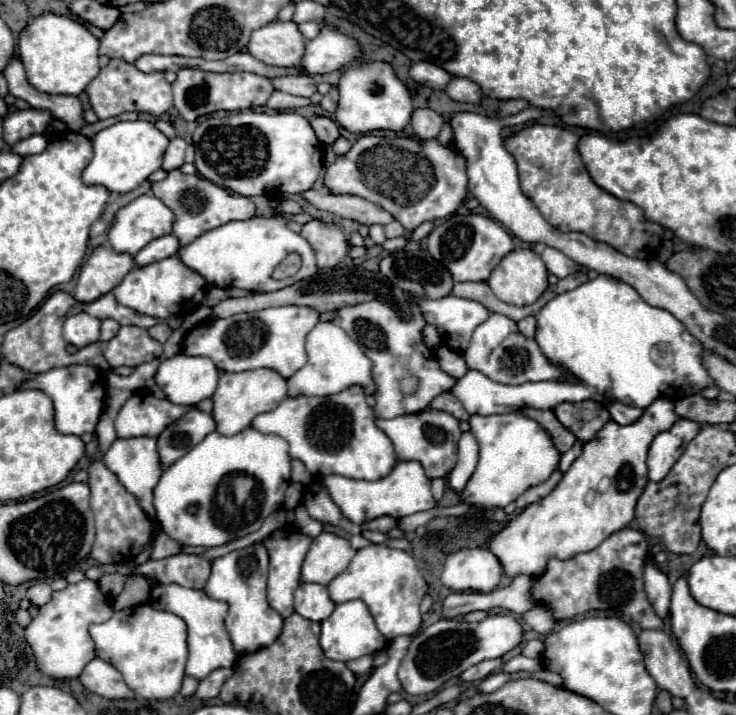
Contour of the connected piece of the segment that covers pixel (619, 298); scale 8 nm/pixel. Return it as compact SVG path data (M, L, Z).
M598 275L572 291L556 295L542 307L536 319L536 343L544 357L552 365L564 367L576 381L538 381L512 387L490 381L480 371L468 371L456 381L452 393L470 415L512 413L524 405L530 409L554 411L554 407L564 401L586 399L594 399L605 406L620 401L646 409L652 401L662 397L678 400L678 391L690 396L716 385L702 363L702 343L698 343L670 311L648 305L634 287L610 275Z

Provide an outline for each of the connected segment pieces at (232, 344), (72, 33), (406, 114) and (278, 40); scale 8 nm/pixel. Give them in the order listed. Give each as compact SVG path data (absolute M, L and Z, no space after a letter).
M272 307L256 313L240 313L228 319L208 319L196 325L184 339L186 355L210 357L220 371L250 371L258 367L270 367L282 377L294 375L306 363L304 339L318 323L318 311L310 307Z
M54 13L36 17L20 35L18 53L28 81L42 93L80 95L98 75L98 39L78 21Z
M374 61L348 67L340 77L338 91L340 101L336 109L336 121L350 133L368 133L376 129L402 131L410 123L410 115L414 111L410 93L388 63Z
M272 21L252 33L248 51L262 63L296 67L304 57L304 37L294 21Z

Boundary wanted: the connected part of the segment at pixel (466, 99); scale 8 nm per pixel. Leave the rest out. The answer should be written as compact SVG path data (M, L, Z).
M454 77L452 83L448 85L446 93L454 101L462 101L462 103L480 103L480 99L482 99L480 85L470 79L462 79L462 77Z

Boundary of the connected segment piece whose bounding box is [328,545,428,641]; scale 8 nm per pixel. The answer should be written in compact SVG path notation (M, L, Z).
M370 545L356 551L348 569L328 585L328 593L334 603L362 599L370 607L378 631L382 631L388 641L398 635L414 635L418 631L422 623L420 601L426 595L426 589L426 581L422 579L414 559L406 551L382 545Z

